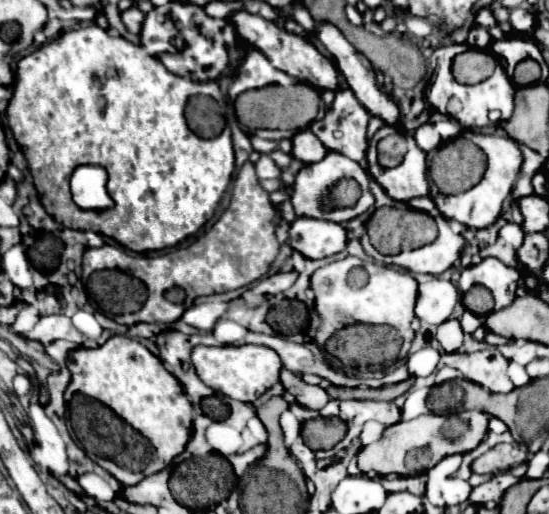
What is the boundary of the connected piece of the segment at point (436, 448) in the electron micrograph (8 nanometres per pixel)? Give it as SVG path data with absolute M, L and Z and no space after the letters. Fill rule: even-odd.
M467 410L467 412L459 412L459 418L457 416L425 414L425 416L419 416L415 420L409 420L409 422L397 422L383 432L381 440L377 440L369 446L363 446L359 450L359 454L357 454L359 470L363 474L375 472L377 476L387 476L387 474L409 476L411 472L405 466L405 456L409 450L417 450L417 448L429 448L429 466L435 466L445 456L451 456L457 452L465 454L465 452L477 448L479 442L485 438L489 418L491 416L487 412Z

